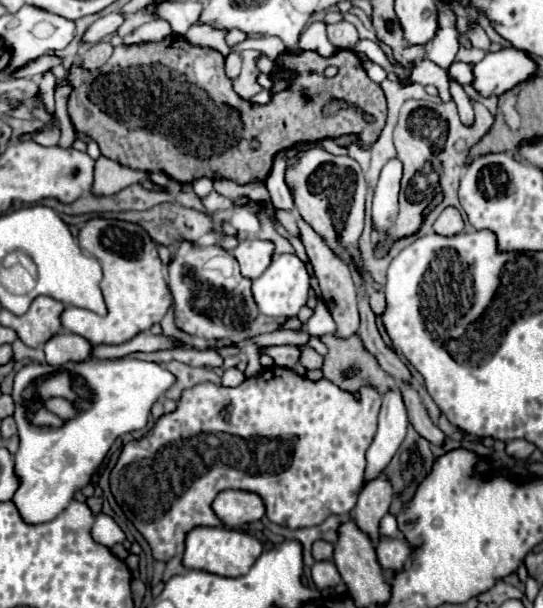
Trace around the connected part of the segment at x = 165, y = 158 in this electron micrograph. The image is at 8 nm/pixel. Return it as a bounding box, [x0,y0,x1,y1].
[66,35,386,185]

